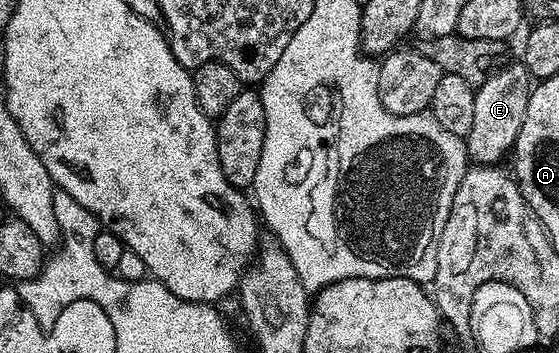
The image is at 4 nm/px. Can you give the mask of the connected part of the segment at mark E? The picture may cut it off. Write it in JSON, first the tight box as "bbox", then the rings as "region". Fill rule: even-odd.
{"bbox":[467,63,533,166],"region":[[[521,63],[504,64],[485,79],[485,83],[478,85],[473,99],[473,127],[469,127],[467,142],[467,156],[475,165],[498,166],[507,153],[512,152],[515,140],[521,131],[521,123],[525,123],[525,107],[529,107],[529,95],[533,88],[533,78]]]}

